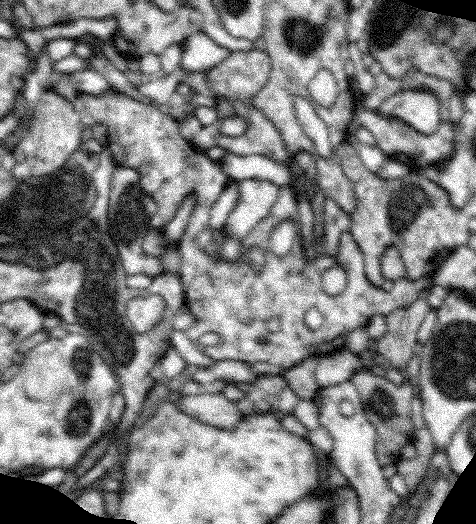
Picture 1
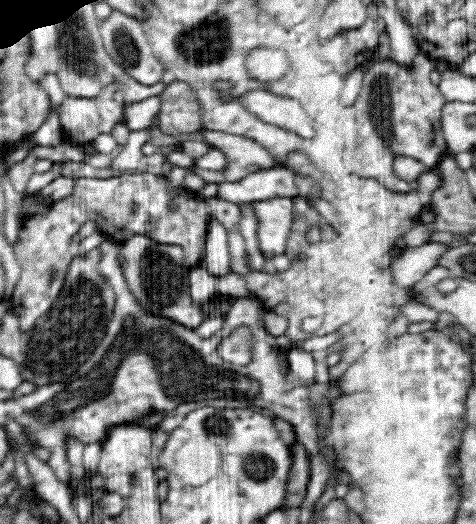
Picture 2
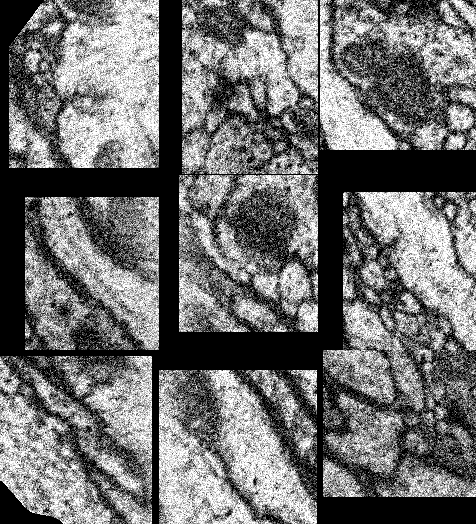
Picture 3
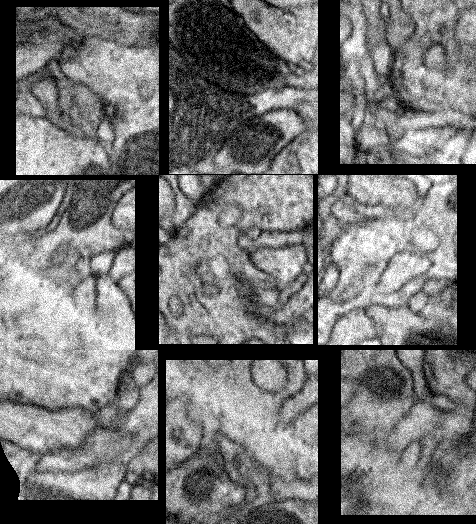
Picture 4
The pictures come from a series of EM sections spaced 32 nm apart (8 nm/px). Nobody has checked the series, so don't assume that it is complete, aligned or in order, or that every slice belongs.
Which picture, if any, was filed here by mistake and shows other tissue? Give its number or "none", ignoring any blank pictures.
3

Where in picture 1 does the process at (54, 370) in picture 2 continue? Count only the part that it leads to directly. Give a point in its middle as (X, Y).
(41, 207)

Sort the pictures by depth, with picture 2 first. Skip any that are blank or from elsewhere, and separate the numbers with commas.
2, 1, 4

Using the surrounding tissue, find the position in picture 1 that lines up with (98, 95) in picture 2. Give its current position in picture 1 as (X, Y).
(172, 14)

